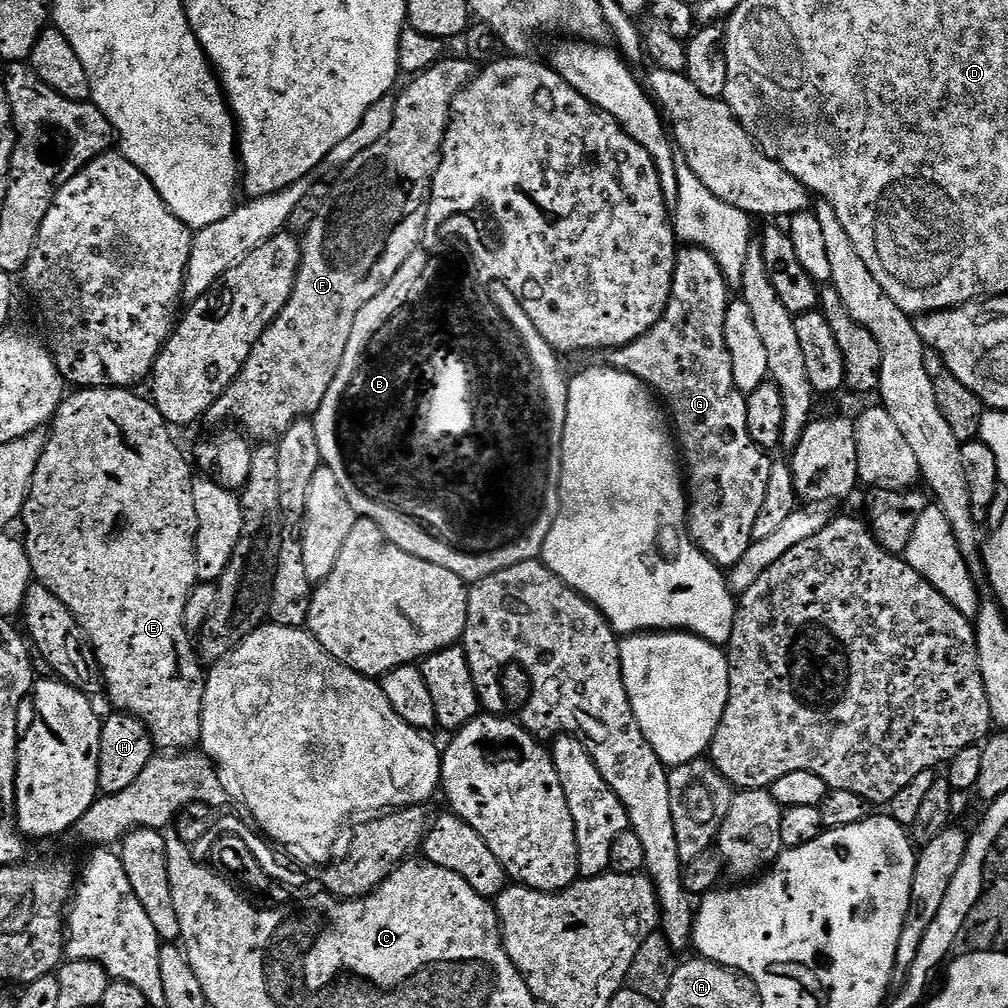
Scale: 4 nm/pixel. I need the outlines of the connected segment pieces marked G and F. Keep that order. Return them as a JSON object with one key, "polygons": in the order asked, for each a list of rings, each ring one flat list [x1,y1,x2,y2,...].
{"polygons":[[[681,247,676,254,674,282,662,318,658,318,658,322,650,331,642,334,642,338,607,353,607,363,611,367,619,372,634,374,654,390,666,408,668,403,667,411,674,425,674,436,686,465,688,530,696,547,725,570,731,570,738,558,750,550,754,524,758,522,762,502,766,502,766,486,770,486,770,470,773,466,773,461,768,460,769,453,750,438,750,430,746,426,748,402,745,393,740,392,734,382,734,366,730,350,726,350,728,294,729,284,710,253,698,247]],[[441,58,437,64,407,81,409,84,405,86,404,93,395,97,394,123,391,124,390,130,386,130,384,137,378,138,378,142,374,142,374,146,370,146,370,150,362,150,362,154,358,154,358,158,354,158,354,162,350,162,339,173,340,181,336,185,334,183,331,185,324,209,320,211,318,218,314,218,314,222,308,227,307,232,303,233,300,269,298,270,298,278,294,282,294,290,290,294,290,302,286,302,282,314,278,314,278,318,274,318,274,322,262,334,262,338,254,346,250,358,246,358,244,369,238,374,236,381,225,390,222,398,218,398,218,402,214,402,214,406,207,414,209,421,231,422,243,429,256,442,276,442,286,430,290,430,290,426,294,426,294,422,311,417,322,406,322,398,326,398,326,394,330,390,330,382,334,382,338,366,342,366,342,354,346,354,346,342,350,342,350,330,354,330,354,318,358,318,358,314,362,310,362,306,366,306,366,302,374,299,391,282,394,274,398,273,402,264,406,262,406,258,421,247,424,225,430,220,430,199,428,200,428,196,430,197,432,192,432,178,436,174,436,165,440,163,440,155,444,149,444,131,448,128,448,117,452,113,452,103,457,94,466,87,478,71,477,65,467,58,448,59]]]}

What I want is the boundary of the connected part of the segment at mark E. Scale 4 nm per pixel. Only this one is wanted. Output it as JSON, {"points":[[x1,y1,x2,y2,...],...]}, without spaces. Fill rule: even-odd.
{"points":[[81,388,65,395,57,410,54,419,51,421,50,429,47,433,48,445,44,448,42,458,38,462,38,470,34,470,34,478,32,485,28,491,28,497,24,503,24,511,22,513,22,525,24,524,23,535,26,537,26,547,28,550,28,557,32,563,32,575,35,583,46,586,46,590,50,590,50,594,57,596,64,605,76,615,76,621,82,626,84,633,88,635,88,641,92,643,92,649,96,652,96,657,100,663,100,669,104,675,104,692,108,700,113,705,111,706,117,712,129,712,130,715,136,716,142,723,148,727,148,732,152,736,152,743,160,750,192,750,199,745,200,731,202,730,202,710,204,709,204,681,206,679,206,668,202,663,199,655,197,645,194,643,193,637,186,630,184,625,184,615,186,614,186,602,190,598,190,594,197,586,198,566,196,565,196,515,194,514,194,494,192,493,192,481,194,479,194,468,188,460,184,457,184,452,178,445,172,441,170,433,170,426,162,418,162,414,157,410,156,405,152,403,151,399,140,396,135,396,135,391,126,388]]}

